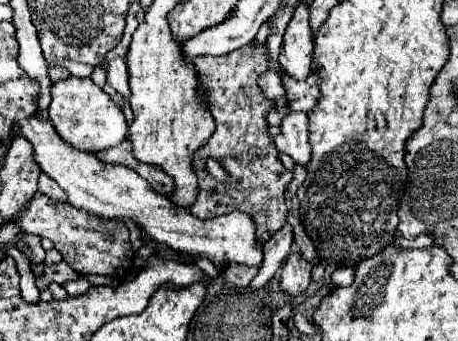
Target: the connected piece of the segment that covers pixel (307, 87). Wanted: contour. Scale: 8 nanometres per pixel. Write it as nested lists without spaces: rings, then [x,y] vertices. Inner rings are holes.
[[[281,71],[281,81],[285,93],[297,93],[297,111],[309,111],[317,105],[319,99],[319,85],[317,85],[317,71],[311,71],[305,81],[293,81],[287,73]]]

